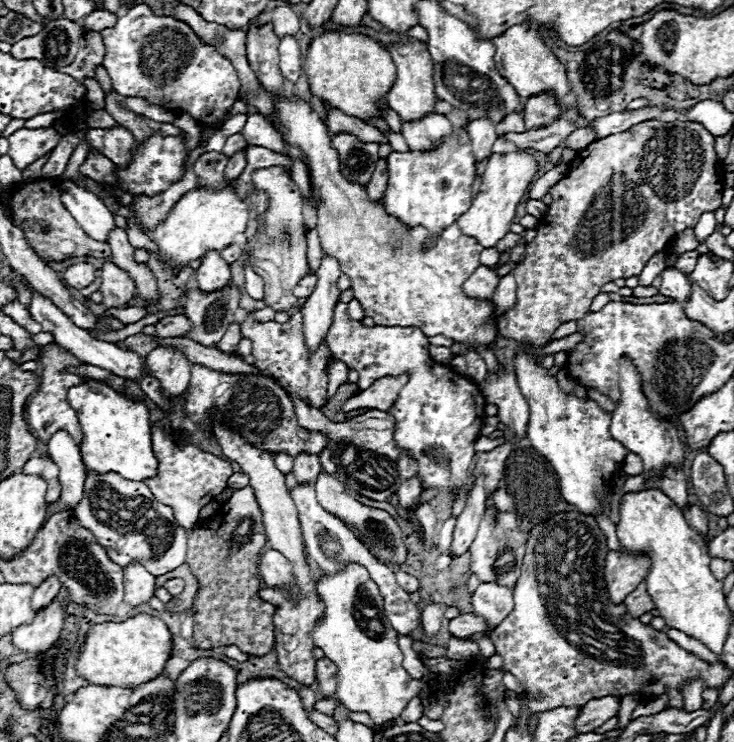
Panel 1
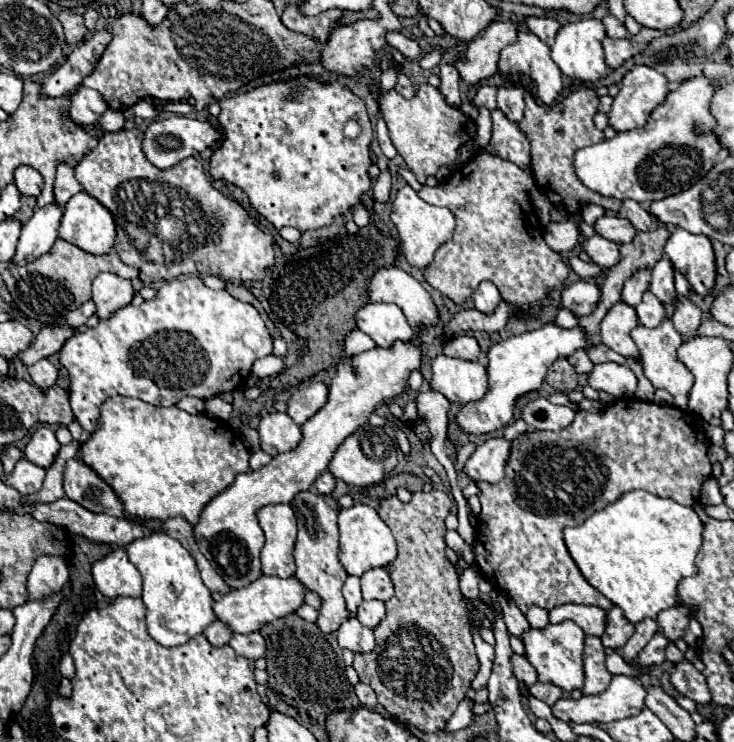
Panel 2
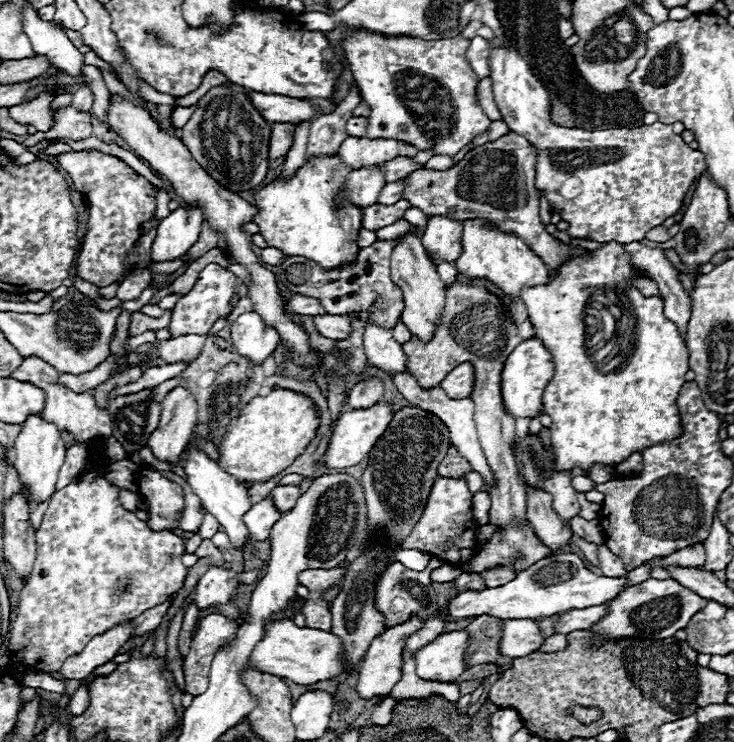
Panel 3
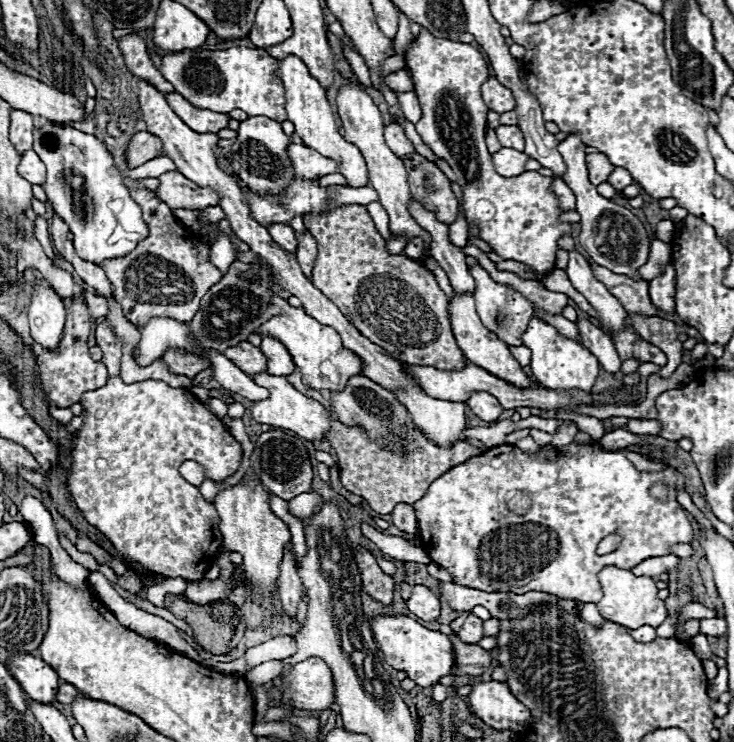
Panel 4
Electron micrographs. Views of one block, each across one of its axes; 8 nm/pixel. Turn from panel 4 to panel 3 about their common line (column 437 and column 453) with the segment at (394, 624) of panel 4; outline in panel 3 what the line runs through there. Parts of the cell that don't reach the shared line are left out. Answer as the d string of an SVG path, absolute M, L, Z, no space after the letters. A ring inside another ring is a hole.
M466 630L440 634L432 644L416 652L416 674L428 682L456 682L468 670L464 650L470 646Z

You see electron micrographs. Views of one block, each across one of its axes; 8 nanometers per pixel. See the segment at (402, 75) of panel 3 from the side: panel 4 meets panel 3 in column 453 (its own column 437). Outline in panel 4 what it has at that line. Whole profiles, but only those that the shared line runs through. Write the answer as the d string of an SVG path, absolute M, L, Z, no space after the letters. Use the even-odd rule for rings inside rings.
M420 30L420 34L406 48L404 62L414 84L414 92L422 106L422 118L416 124L416 132L422 136L424 144L428 144L432 152L444 158L454 170L458 178L458 186L462 188L462 194L464 194L462 196L464 216L468 224L472 224L470 234L476 234L484 242L488 242L490 248L504 260L522 262L534 268L538 274L552 272L554 254L558 250L558 238L562 238L564 234L570 234L572 226L568 222L566 224L558 222L562 210L558 208L558 198L548 190L552 184L552 178L542 176L538 172L522 172L520 176L504 178L494 170L492 156L484 144L486 114L488 114L488 108L480 96L480 86L488 80L488 66L486 66L484 56L470 44L452 42L446 38L434 38L430 32Z

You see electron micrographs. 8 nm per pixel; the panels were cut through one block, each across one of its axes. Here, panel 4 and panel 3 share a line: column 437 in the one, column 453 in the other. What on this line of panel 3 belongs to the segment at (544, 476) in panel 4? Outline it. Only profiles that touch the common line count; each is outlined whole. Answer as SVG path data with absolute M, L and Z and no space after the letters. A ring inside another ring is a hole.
M438 478L432 486L428 504L424 508L424 516L420 516L420 520L416 522L416 528L410 532L410 536L404 540L402 546L420 550L444 562L462 566L480 550L480 546L474 542L476 530L478 526L472 518L472 494L468 492L464 478L462 480Z

